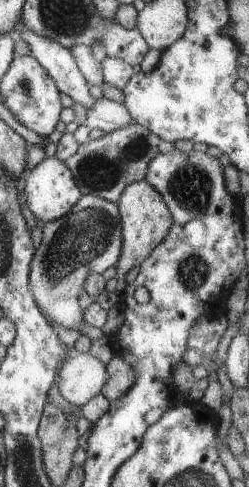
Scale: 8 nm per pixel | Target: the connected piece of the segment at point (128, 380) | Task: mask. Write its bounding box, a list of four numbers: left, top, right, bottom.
[100,357,136,401]

